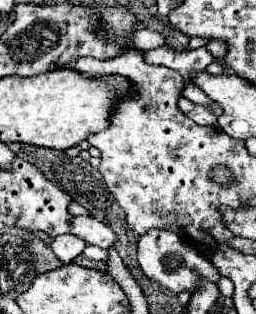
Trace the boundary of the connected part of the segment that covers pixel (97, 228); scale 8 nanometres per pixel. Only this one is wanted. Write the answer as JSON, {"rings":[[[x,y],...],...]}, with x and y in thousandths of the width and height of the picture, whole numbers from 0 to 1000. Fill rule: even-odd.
{"rings":[[[293,688],[293,701],[277,701],[277,745],[316,758],[340,777],[363,777],[410,796],[434,790],[449,771],[449,745],[426,726],[426,713],[363,688]]]}

